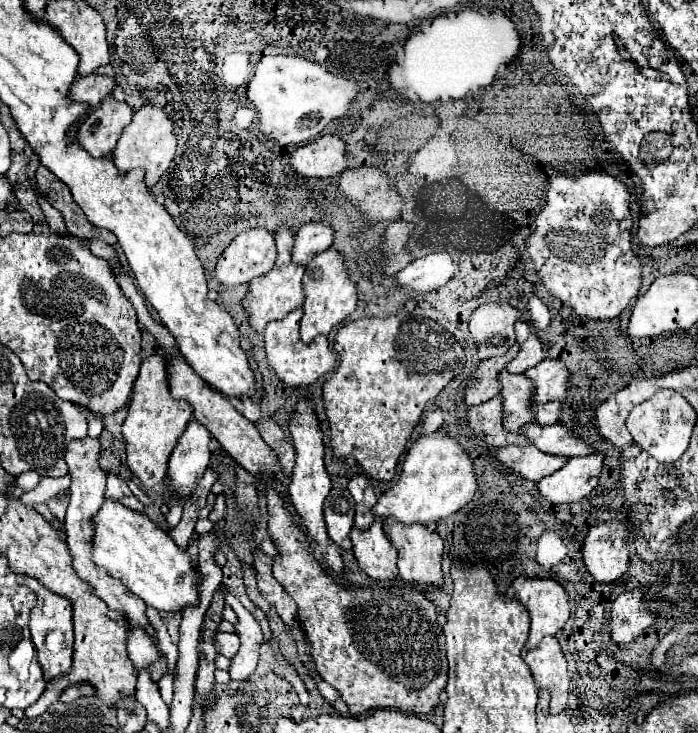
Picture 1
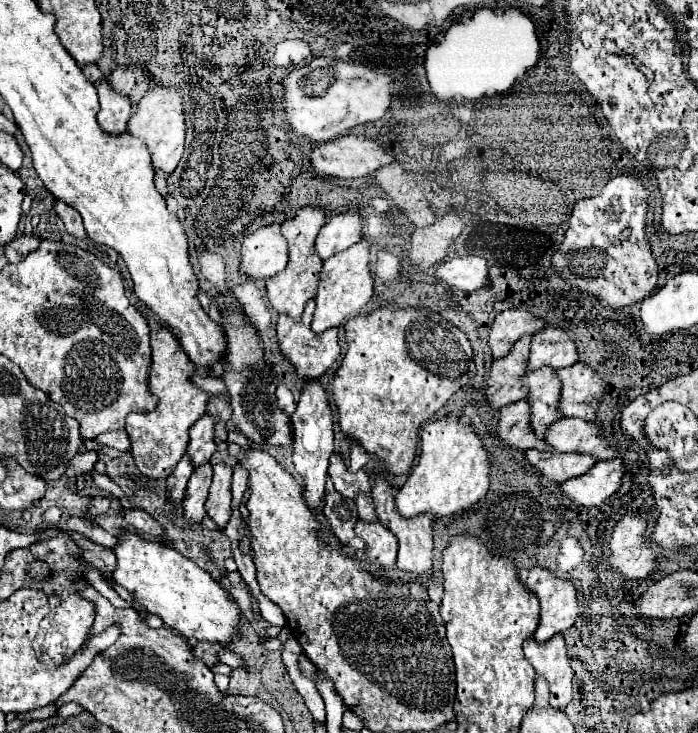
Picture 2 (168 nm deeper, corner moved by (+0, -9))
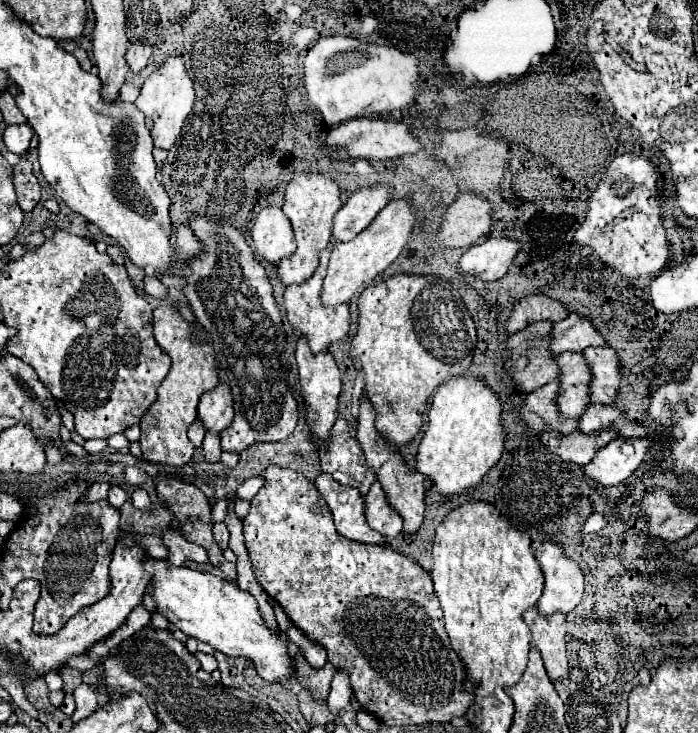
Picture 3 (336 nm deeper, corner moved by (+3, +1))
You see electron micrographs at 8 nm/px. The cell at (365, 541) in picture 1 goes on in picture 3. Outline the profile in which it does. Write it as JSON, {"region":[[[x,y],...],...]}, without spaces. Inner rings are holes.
{"region":[[[374,482],[364,496],[366,504],[366,522],[372,530],[380,532],[384,538],[396,538],[402,532],[402,520],[400,516],[388,506],[384,492],[378,482]]]}

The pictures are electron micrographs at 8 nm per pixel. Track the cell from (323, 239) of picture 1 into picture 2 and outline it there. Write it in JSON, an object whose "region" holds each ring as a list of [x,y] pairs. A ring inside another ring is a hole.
{"region":[[[345,212],[333,216],[323,230],[319,232],[319,238],[315,242],[317,254],[327,260],[335,252],[343,252],[349,246],[357,244],[363,238],[363,228],[361,228],[361,216],[357,212]]]}

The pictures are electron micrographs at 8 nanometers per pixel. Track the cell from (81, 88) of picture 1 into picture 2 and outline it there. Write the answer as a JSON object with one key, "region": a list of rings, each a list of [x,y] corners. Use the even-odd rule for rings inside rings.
{"region":[[[119,66],[109,74],[109,78],[111,78],[111,86],[115,86],[115,90],[119,90],[123,94],[131,94],[131,90],[135,86],[133,70],[129,70],[127,66]]]}

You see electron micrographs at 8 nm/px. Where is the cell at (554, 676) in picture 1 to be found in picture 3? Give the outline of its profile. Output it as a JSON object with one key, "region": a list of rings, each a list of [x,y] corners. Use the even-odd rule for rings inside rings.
{"region":[[[536,608],[524,612],[524,622],[532,632],[532,646],[540,650],[548,678],[552,682],[568,676],[568,658],[566,658],[566,618],[562,612],[552,616],[540,616]]]}

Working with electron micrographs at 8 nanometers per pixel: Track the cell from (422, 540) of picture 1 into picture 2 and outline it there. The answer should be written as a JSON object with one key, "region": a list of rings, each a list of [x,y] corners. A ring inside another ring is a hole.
{"region":[[[377,470],[373,478],[371,488],[373,502],[377,506],[377,520],[387,526],[399,540],[399,556],[397,566],[405,572],[411,572],[413,576],[429,576],[433,568],[433,530],[431,530],[431,518],[427,514],[419,514],[415,518],[403,518],[395,508],[395,496],[391,490],[391,484],[385,480],[385,472]]]}

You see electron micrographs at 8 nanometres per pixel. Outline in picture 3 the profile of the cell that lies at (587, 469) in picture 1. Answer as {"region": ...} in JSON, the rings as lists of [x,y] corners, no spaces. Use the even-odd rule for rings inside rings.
{"region":[[[616,438],[600,448],[594,460],[582,466],[582,472],[602,486],[616,486],[642,464],[648,446],[650,438]]]}

